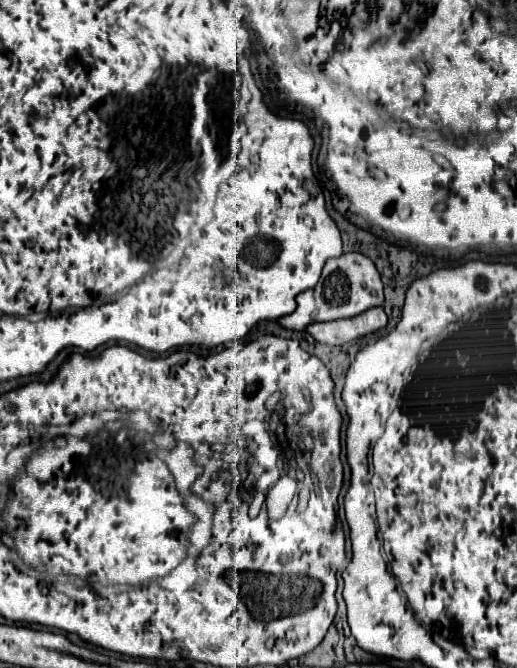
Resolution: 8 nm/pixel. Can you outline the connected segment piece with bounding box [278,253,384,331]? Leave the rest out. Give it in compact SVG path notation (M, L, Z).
M344 253L336 259L328 259L316 287L312 287L308 291L302 291L298 295L296 303L298 303L298 307L292 315L286 315L284 319L278 319L282 327L292 329L292 331L304 331L308 325L318 323L318 321L324 323L324 321L344 319L344 317L356 317L364 311L384 303L380 273L376 271L374 263L366 255Z

